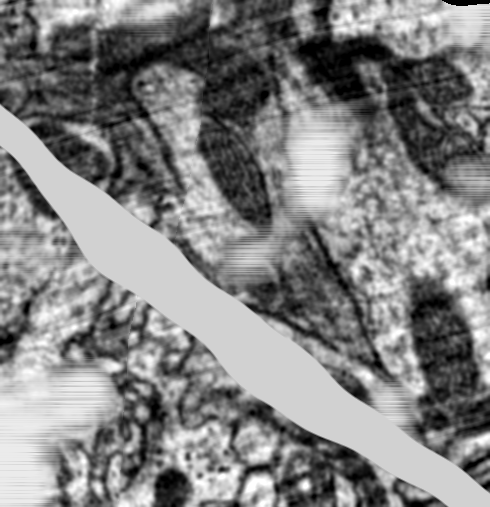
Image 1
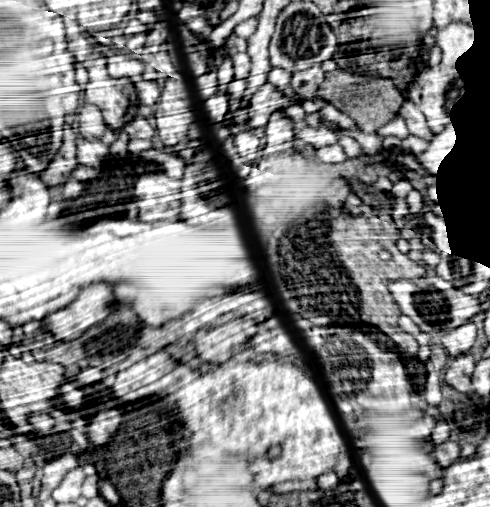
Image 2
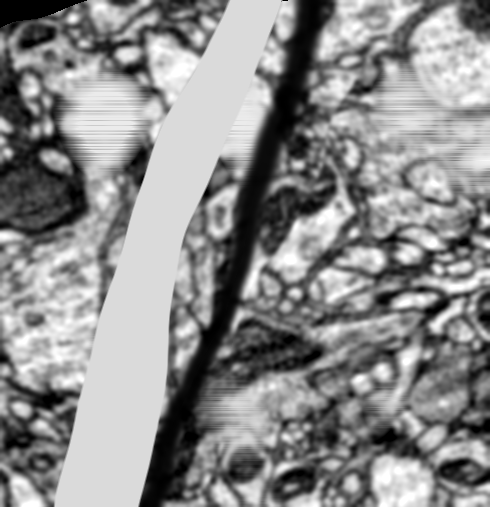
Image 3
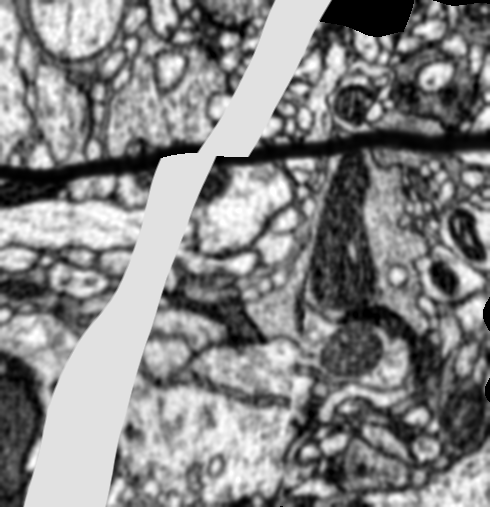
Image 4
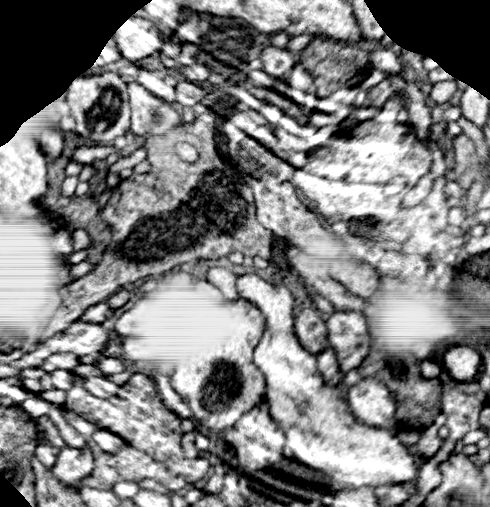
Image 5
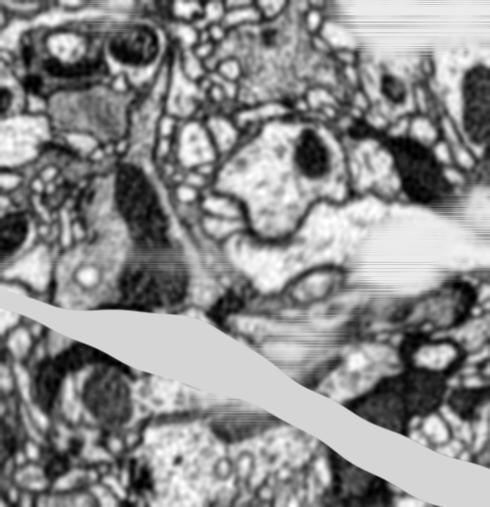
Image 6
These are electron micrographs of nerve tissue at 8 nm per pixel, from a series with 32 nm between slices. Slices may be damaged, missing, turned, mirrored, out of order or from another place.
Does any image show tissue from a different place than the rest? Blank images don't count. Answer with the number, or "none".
1

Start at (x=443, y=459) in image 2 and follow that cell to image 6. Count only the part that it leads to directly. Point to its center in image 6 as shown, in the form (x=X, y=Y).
(x=33, y=478)

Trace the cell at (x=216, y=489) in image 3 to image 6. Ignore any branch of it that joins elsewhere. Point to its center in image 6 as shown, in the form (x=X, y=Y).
(x=0, y=317)

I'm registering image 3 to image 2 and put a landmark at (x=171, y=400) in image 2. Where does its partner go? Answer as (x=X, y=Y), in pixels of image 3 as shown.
(x=84, y=222)

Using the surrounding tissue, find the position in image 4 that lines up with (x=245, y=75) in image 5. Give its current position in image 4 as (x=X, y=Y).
(x=433, y=407)

